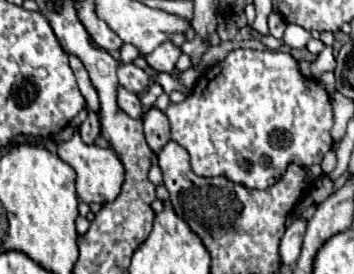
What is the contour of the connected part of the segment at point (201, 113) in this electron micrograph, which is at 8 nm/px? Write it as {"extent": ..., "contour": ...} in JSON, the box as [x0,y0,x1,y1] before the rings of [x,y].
{"extent":[166,50,332,190],"contour":[[[232,50],[220,64],[200,76],[200,82],[196,82],[184,102],[170,104],[166,116],[170,120],[172,140],[188,150],[192,170],[198,176],[224,176],[256,190],[266,190],[276,184],[292,162],[302,168],[320,164],[332,148],[330,98],[318,82],[300,74],[296,60],[288,52]]]}

